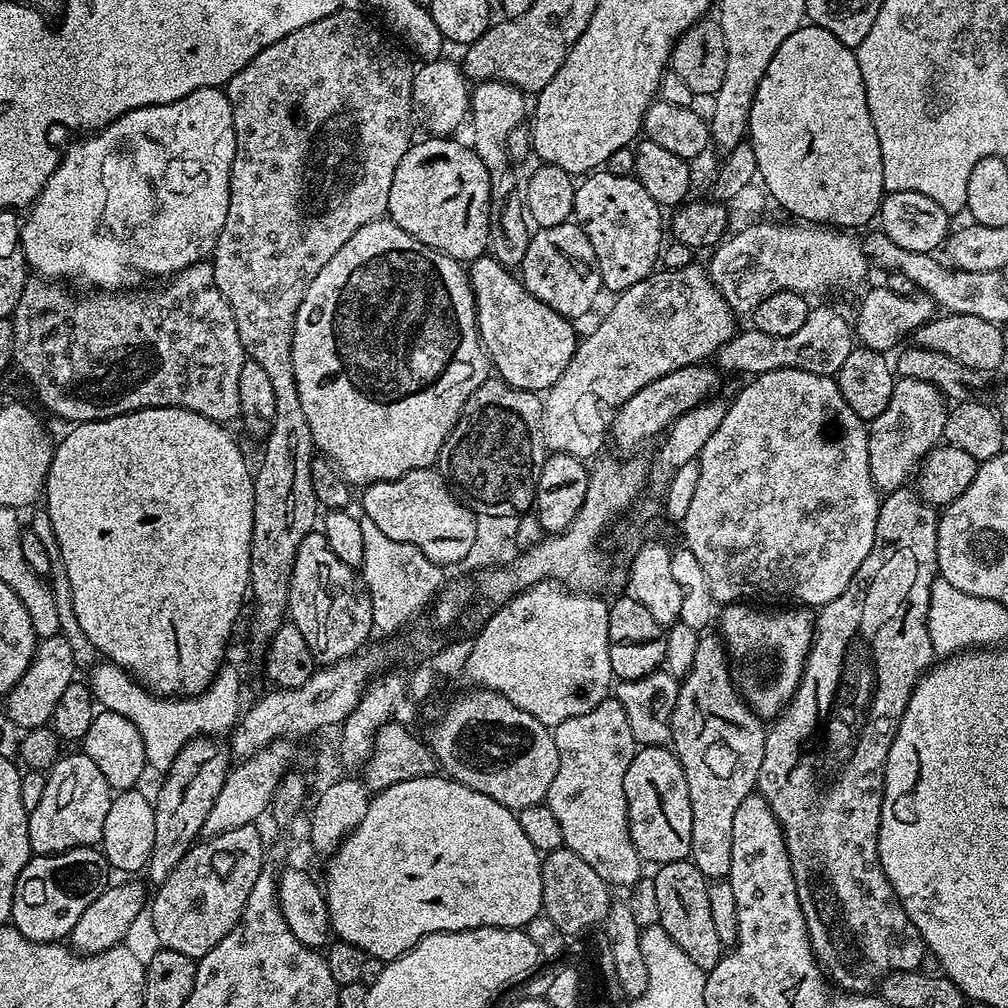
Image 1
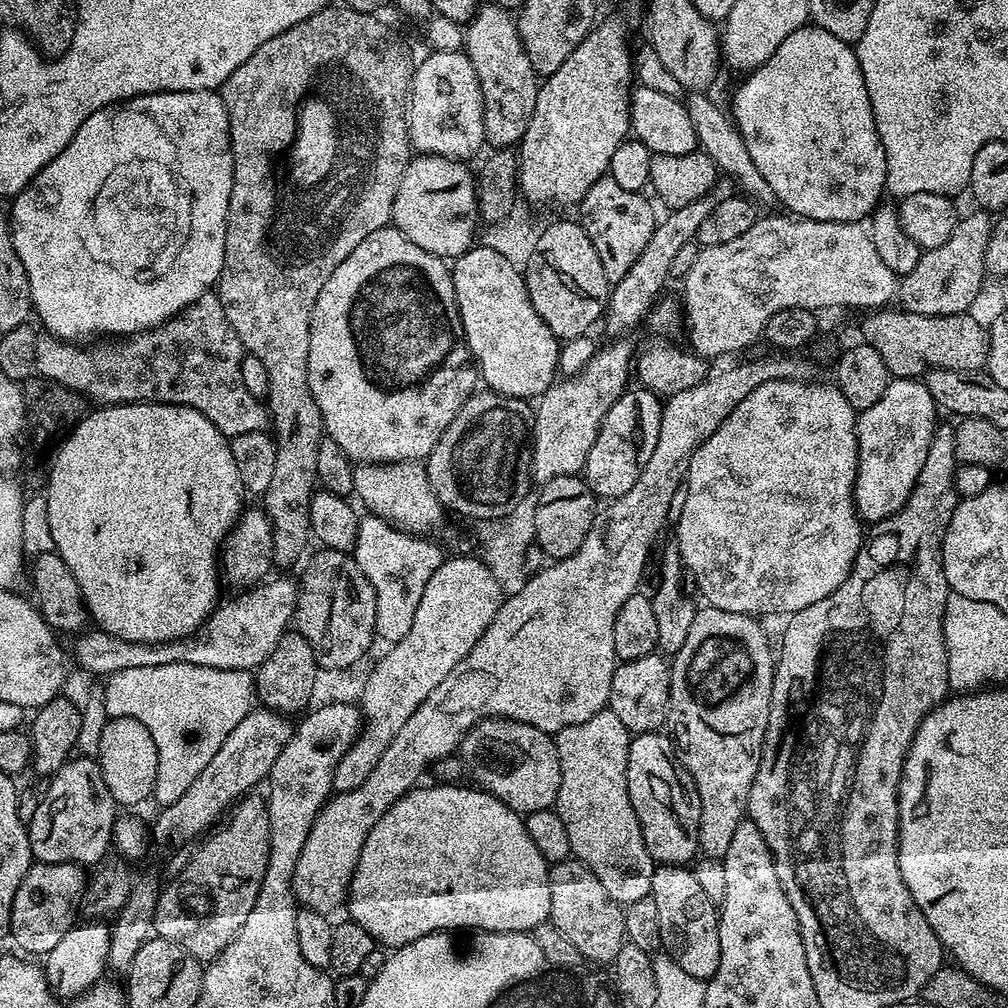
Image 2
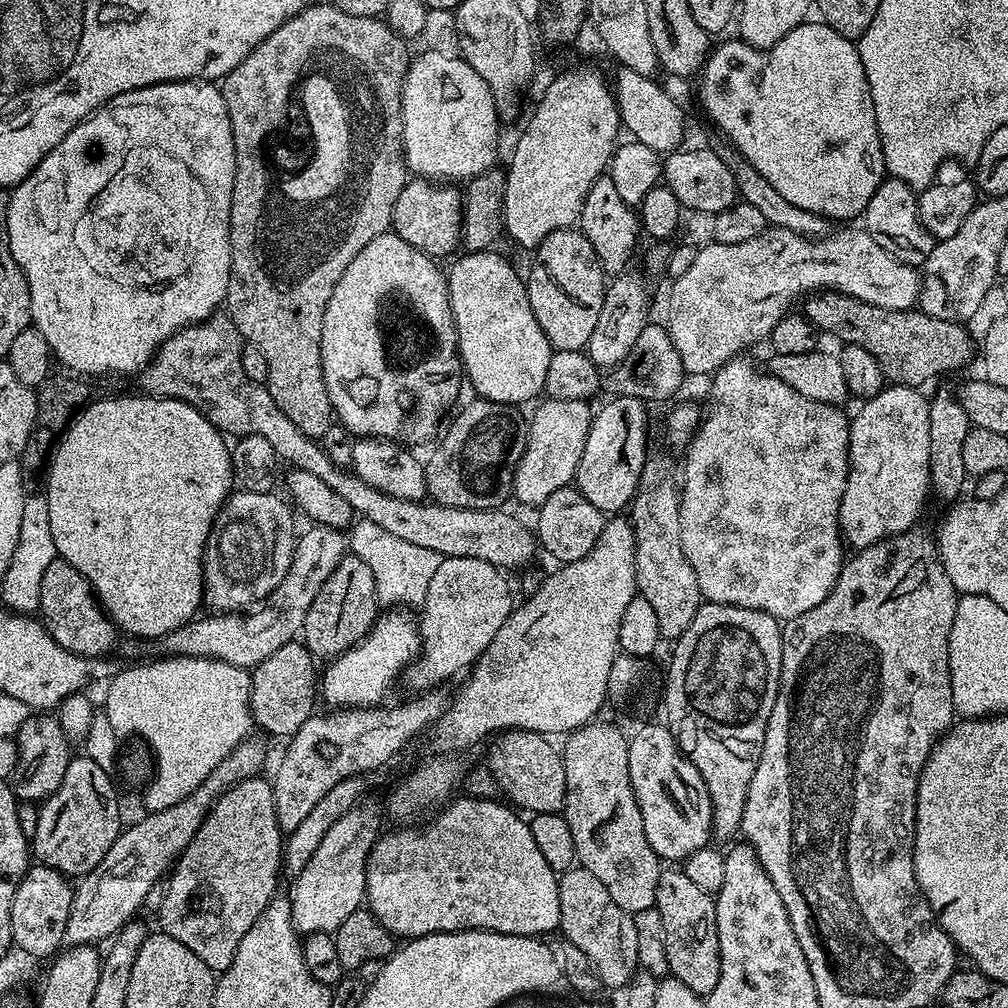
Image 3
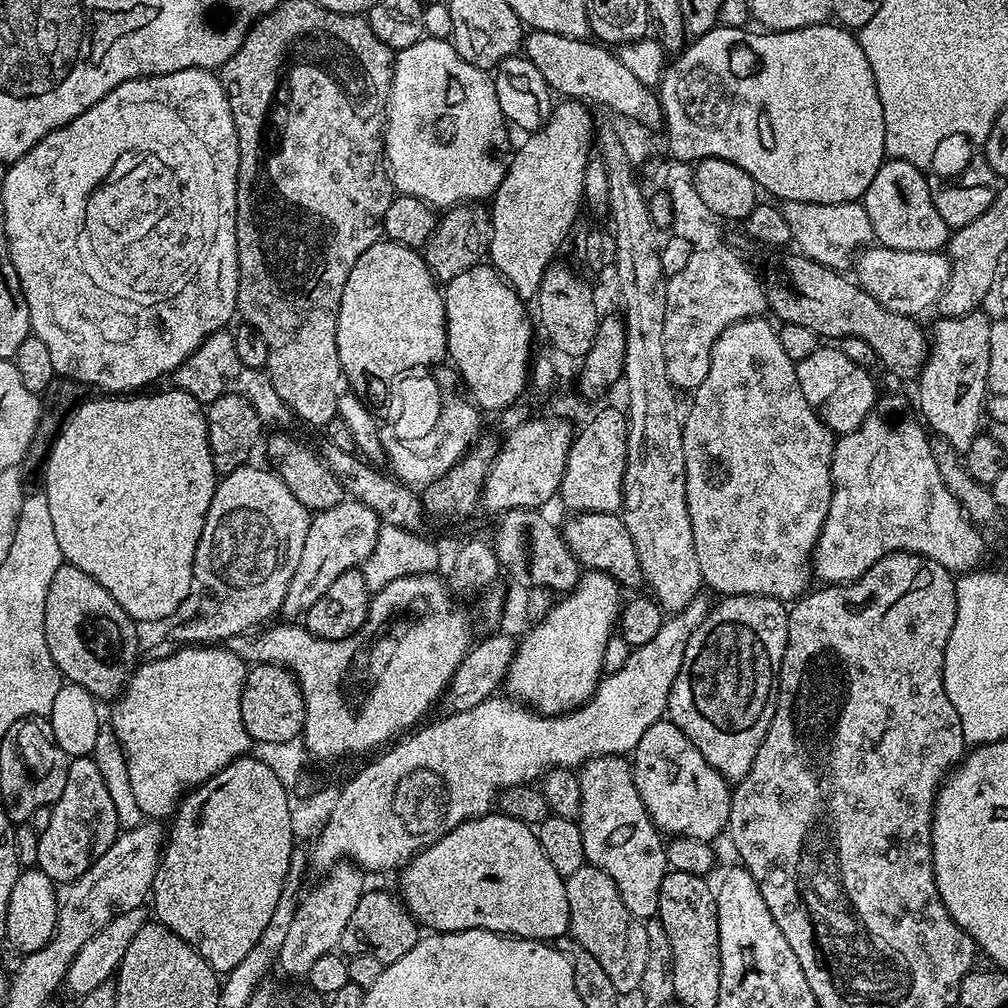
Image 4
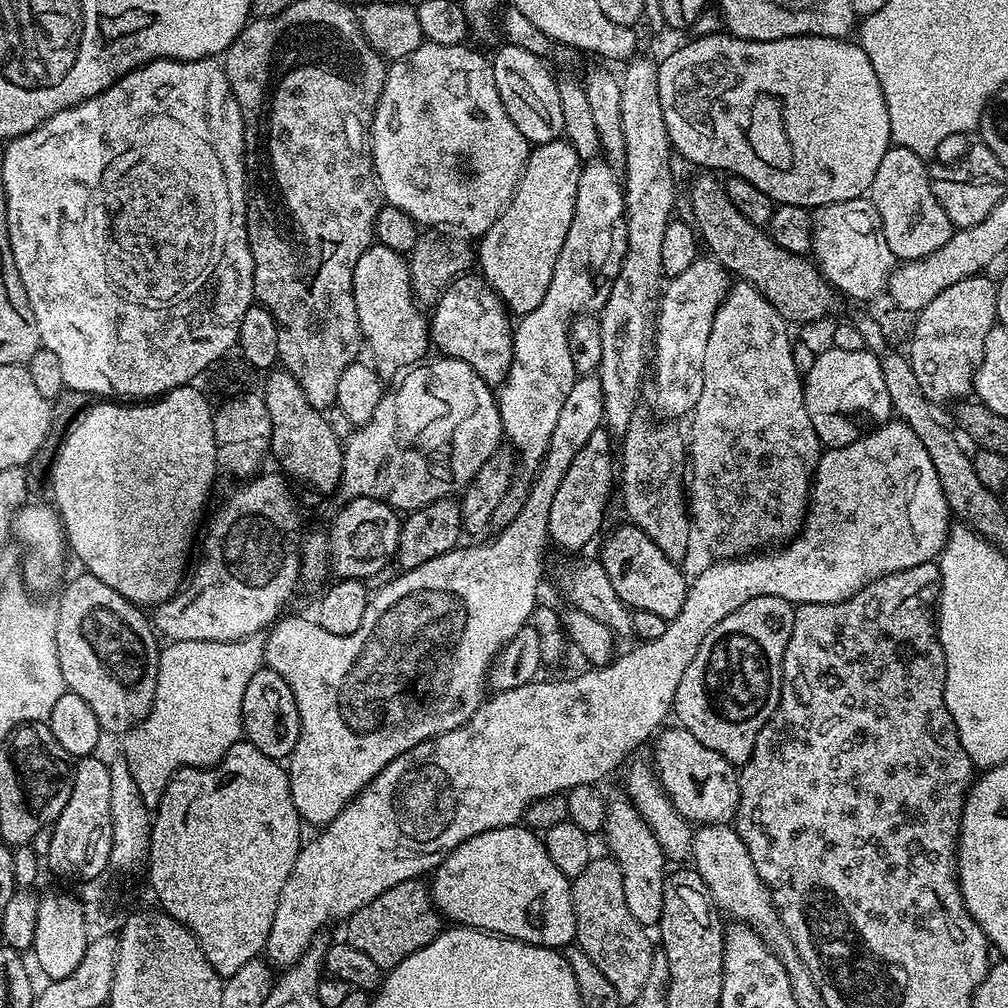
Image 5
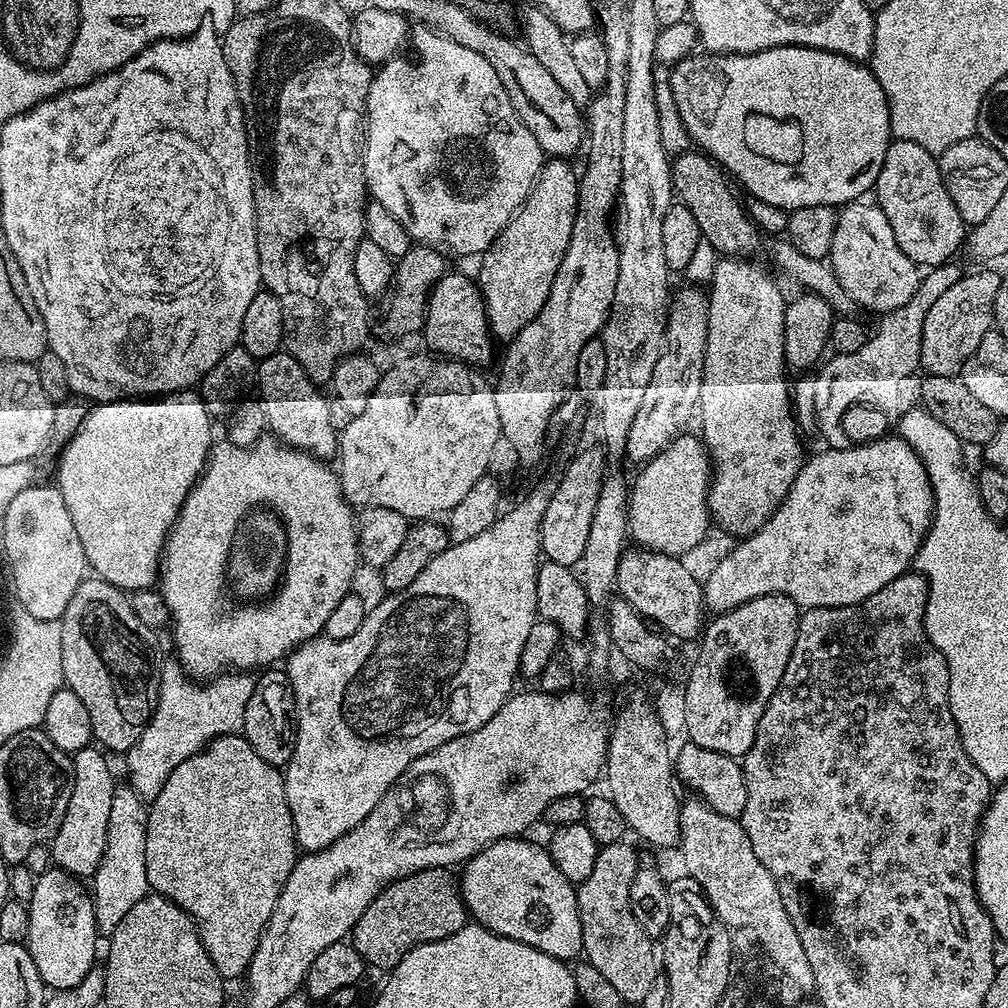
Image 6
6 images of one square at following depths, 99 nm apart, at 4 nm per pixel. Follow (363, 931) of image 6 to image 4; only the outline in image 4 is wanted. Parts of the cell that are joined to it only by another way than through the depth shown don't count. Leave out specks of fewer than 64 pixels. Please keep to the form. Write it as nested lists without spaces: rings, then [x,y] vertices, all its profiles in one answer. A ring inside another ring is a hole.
[[[365,891],[364,896],[354,906],[350,918],[346,921],[346,930],[342,930],[339,951],[351,958],[370,954],[370,958],[378,958],[378,962],[393,964],[402,958],[402,954],[410,954],[414,946],[422,938],[421,925],[416,923],[399,895],[388,892]]]

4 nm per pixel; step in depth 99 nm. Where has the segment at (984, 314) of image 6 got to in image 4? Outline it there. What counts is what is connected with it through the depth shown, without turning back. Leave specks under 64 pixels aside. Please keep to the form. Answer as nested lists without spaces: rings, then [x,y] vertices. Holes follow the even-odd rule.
[[[977,310],[965,316],[946,316],[937,319],[937,324],[930,328],[930,347],[924,367],[920,369],[920,412],[923,423],[937,437],[945,439],[959,454],[968,451],[970,442],[981,431],[980,412],[985,411],[988,390],[988,371],[990,370],[990,330],[991,319],[983,316],[983,311]]]

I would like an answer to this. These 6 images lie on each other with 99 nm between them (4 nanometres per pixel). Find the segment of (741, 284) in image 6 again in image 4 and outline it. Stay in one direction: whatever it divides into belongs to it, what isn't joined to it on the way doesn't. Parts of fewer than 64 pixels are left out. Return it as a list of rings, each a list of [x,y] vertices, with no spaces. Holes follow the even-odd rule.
[[[753,318],[739,320],[731,324],[712,347],[710,370],[706,370],[706,378],[694,389],[696,401],[686,408],[683,417],[682,447],[685,451],[686,468],[686,506],[689,508],[690,524],[693,527],[694,549],[698,554],[703,583],[714,591],[725,596],[773,596],[775,600],[795,601],[809,591],[808,579],[813,579],[811,559],[812,552],[820,537],[822,526],[826,522],[826,514],[830,510],[832,497],[832,455],[836,449],[836,440],[831,430],[816,415],[816,410],[806,400],[799,388],[796,365],[786,356],[779,342],[779,334],[775,327],[767,324],[767,319]]]

